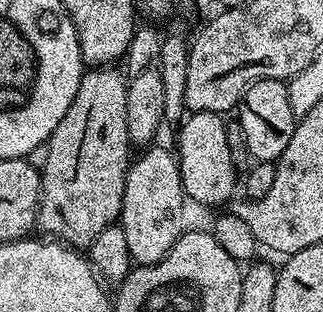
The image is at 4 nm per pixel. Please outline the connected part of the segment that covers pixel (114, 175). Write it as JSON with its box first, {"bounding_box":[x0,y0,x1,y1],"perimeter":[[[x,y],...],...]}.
{"bounding_box":[36,68,132,248],"perimeter":[[[90,68],[83,73],[76,100],[72,100],[72,108],[64,112],[64,120],[56,124],[49,142],[45,145],[48,160],[44,160],[44,168],[40,172],[42,195],[36,223],[37,229],[43,230],[43,235],[65,245],[86,248],[92,240],[96,240],[100,232],[119,221],[125,176],[132,161],[132,143],[125,116],[127,83],[125,77],[122,79],[118,68]]]}

